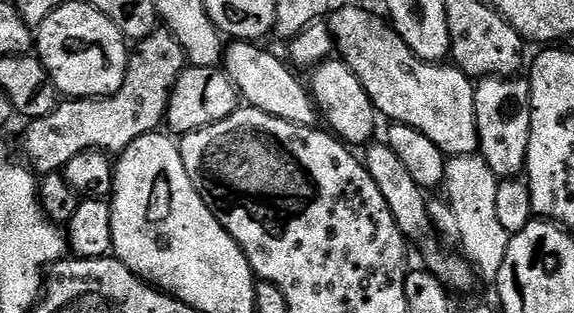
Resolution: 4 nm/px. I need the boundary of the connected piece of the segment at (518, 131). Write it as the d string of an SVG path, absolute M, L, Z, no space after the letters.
M526 77L484 78L475 88L475 111L479 133L478 153L496 178L519 178L524 173L531 131L531 83Z

